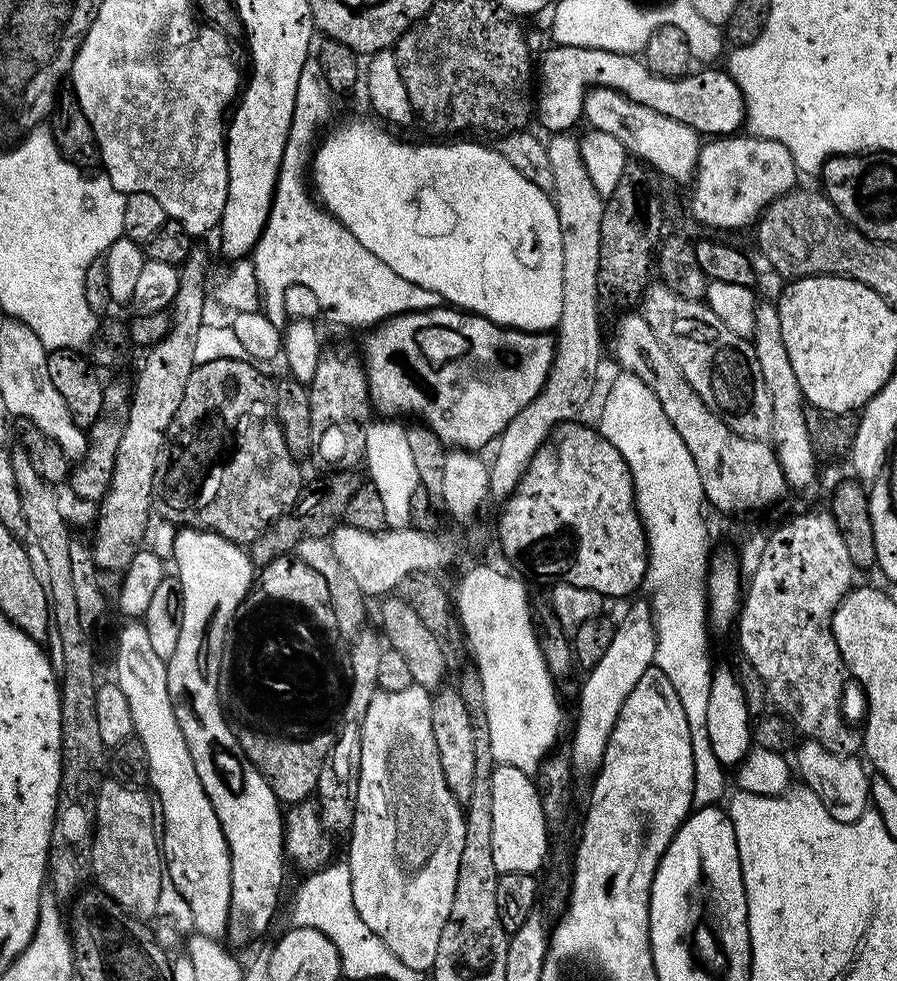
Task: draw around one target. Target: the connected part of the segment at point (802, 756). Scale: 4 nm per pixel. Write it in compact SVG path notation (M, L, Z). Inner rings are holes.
M805 739L803 743L796 752L796 760L794 756L795 771L799 779L800 776L804 779L801 780L803 787L820 793L820 801L829 814L838 822L854 822L863 812L869 811L869 769L863 763L860 765L856 756L827 752L816 740Z

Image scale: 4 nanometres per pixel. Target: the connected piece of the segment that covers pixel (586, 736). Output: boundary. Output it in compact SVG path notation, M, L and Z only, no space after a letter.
M647 599L644 600L634 603L624 618L617 621L609 649L602 654L598 665L587 671L587 677L580 688L572 734L572 752L570 751L572 774L577 781L591 781L599 772L606 746L610 742L610 734L613 733L626 698L645 670L655 661L656 628L653 626L651 603Z

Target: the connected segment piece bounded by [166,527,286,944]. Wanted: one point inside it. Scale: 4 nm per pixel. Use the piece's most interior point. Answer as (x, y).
(215, 575)

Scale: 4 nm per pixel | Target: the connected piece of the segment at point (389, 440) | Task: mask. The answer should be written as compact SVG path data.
M372 418L364 425L366 430L366 450L363 463L368 464L367 479L378 490L386 509L388 528L409 527L412 519L410 498L414 498L414 490L421 487L417 467L414 466L413 453L407 438L405 425L396 418Z

